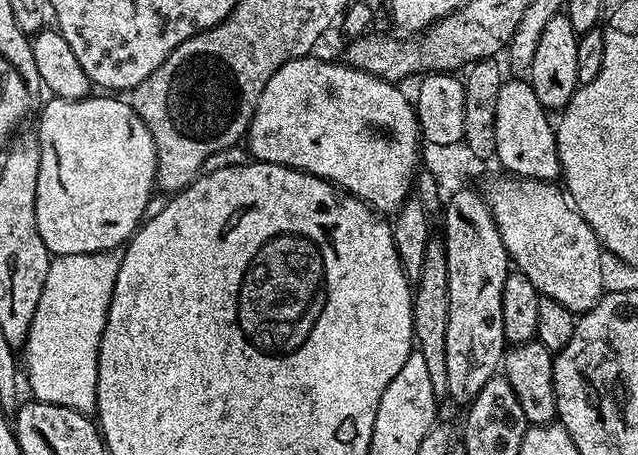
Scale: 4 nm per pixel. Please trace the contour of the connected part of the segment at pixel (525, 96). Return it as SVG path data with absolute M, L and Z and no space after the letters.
M510 77L499 88L499 105L495 107L495 158L509 169L506 171L510 175L551 183L561 178L557 135L548 117L545 105L524 77Z

